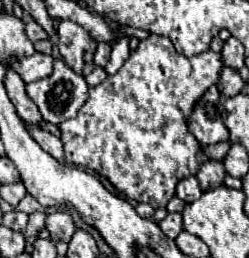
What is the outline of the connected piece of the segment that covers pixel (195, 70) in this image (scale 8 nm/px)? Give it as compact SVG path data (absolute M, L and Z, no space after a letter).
M151 34L149 38L141 40L137 50L129 52L129 58L117 74L107 76L105 82L89 90L89 98L81 106L77 118L59 124L61 142L65 146L65 162L105 176L129 200L147 202L153 208L165 208L175 194L177 182L181 178L197 174L203 162L203 150L187 130L185 120L201 94L219 82L221 68L221 54L213 50L187 58L183 54L177 54L173 44L163 36Z

